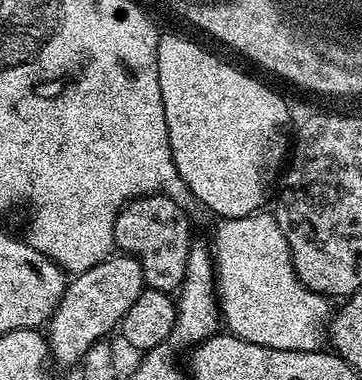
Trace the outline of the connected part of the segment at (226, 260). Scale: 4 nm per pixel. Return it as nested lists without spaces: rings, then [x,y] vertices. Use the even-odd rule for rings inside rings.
[[[261,210],[244,216],[240,220],[230,220],[227,218],[221,219],[220,224],[216,228],[216,233],[210,239],[210,247],[212,255],[216,262],[216,295],[220,302],[220,314],[222,324],[231,335],[242,338],[246,342],[254,342],[258,346],[270,346],[274,350],[302,350],[303,352],[315,352],[321,347],[320,343],[325,343],[326,340],[326,325],[330,320],[330,308],[328,312],[329,297],[312,292],[298,278],[298,274],[294,270],[294,262],[290,254],[290,246],[286,242],[286,234],[282,234],[282,226],[278,226],[275,215],[271,211]]]

